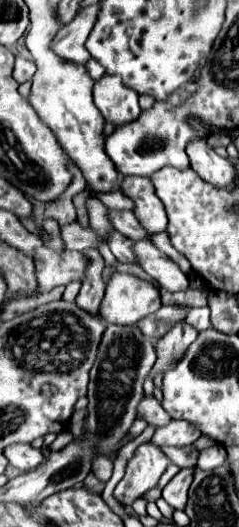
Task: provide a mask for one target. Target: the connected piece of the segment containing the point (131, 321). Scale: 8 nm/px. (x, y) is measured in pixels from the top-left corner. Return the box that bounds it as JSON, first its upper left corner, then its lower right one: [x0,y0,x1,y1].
[99,271,159,325]

